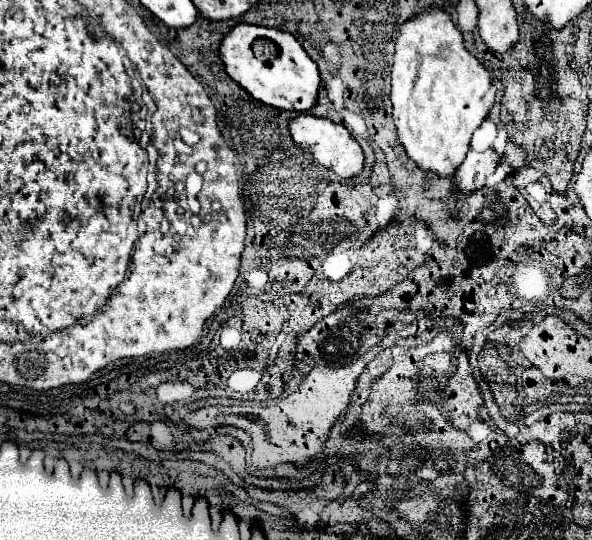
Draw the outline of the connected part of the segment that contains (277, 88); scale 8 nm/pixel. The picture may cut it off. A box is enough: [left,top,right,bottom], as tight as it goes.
[220,22,322,112]

